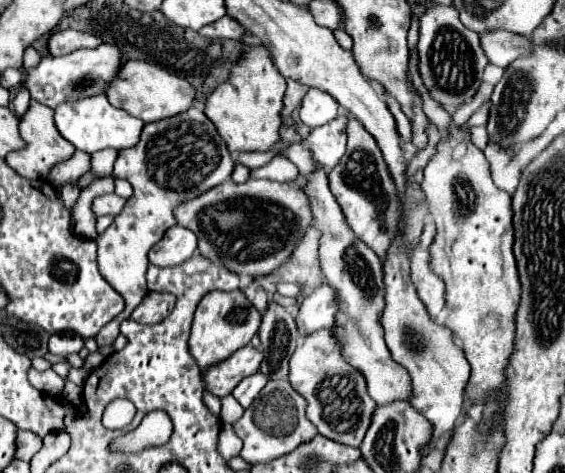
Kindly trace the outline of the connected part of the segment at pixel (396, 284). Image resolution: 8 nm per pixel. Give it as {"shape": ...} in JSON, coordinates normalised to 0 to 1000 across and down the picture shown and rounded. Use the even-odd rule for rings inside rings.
{"shape":[[[712,480],[690,539],[680,556],[683,598],[683,658],[676,666],[680,717],[694,746],[694,759],[722,780],[729,801],[729,835],[722,852],[765,894],[765,928],[747,945],[747,966],[772,953],[782,920],[800,915],[811,882],[825,856],[825,810],[832,801],[832,772],[821,742],[804,725],[800,700],[786,687],[772,687],[758,666],[750,641],[736,624],[736,607],[726,594],[726,548],[712,522]]]}

